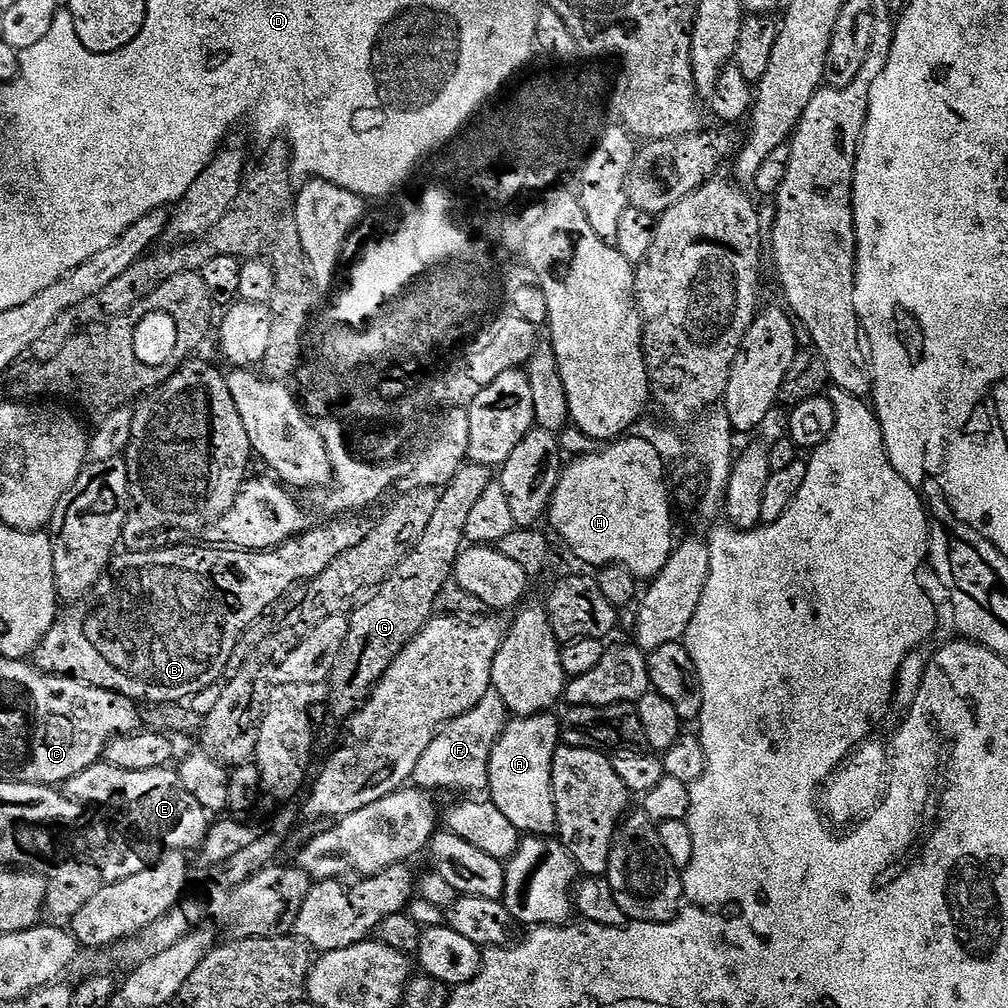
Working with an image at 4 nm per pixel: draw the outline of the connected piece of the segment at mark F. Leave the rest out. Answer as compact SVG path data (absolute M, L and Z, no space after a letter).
M494 690L482 694L482 700L476 706L466 714L451 720L449 724L444 725L436 733L435 738L430 742L430 746L426 746L426 752L422 754L422 758L418 758L418 766L414 766L411 783L421 790L429 790L428 788L461 788L462 791L466 792L464 794L476 794L472 792L478 791L479 788L480 791L487 789L490 754L509 719L510 713L502 702L502 694L498 694Z

